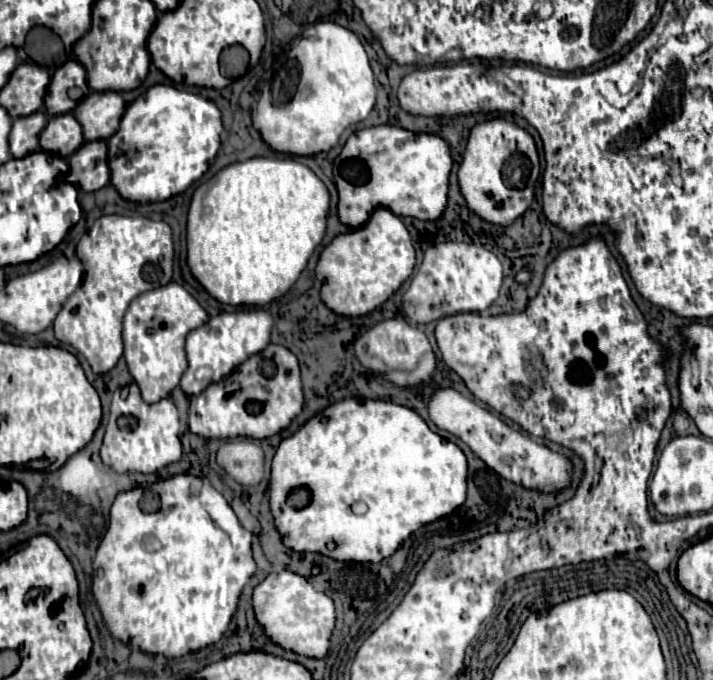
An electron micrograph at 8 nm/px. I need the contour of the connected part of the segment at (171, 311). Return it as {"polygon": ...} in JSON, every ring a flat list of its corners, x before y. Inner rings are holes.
{"polygon":[[170,281,164,287,152,289,136,297,124,315,124,359,142,391,146,403,156,403,170,397,172,389,178,387,184,371,188,369,184,339,188,331,202,327,208,321,208,313,200,303,178,283]]}

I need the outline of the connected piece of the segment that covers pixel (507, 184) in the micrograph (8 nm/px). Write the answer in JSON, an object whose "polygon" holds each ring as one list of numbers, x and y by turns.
{"polygon":[[488,119,470,131,470,147,458,171,458,181,468,207,488,223,514,223,534,199,534,183,540,173,538,149,532,135,506,119]]}

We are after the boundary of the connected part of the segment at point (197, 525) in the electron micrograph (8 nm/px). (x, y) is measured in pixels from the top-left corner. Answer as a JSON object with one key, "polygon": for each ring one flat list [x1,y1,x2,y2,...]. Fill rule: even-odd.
{"polygon":[[176,475,164,481,156,481,152,491,160,497,160,509,152,513,140,507,144,493,142,487,120,493,116,497,108,531,94,557,96,577,92,593,112,637,130,647,138,647,144,653,182,657,190,651,198,651,220,641,220,637,226,633,236,611,238,597,246,581,256,573,250,547,252,535,240,525,232,507,210,485,208,479]]}

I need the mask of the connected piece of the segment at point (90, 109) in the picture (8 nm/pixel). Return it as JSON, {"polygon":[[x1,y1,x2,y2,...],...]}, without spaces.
{"polygon":[[92,91,80,101,80,107,76,107,74,115,84,131,86,141,96,139,110,139,124,115,126,103,120,93,116,91]]}

